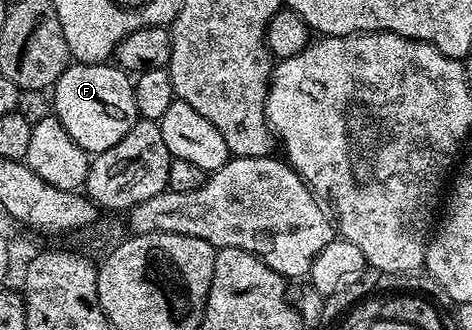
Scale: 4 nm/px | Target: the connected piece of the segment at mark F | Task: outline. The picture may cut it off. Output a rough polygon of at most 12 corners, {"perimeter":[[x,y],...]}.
{"perimeter":[[70,62],[52,114],[90,156],[139,118],[133,79],[108,62]]}

